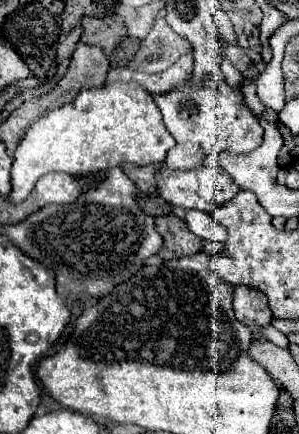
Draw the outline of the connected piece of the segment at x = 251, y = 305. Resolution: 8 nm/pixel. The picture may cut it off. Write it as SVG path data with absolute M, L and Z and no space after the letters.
M235 286L233 310L235 310L235 316L251 330L255 330L257 326L267 326L273 318L267 304L267 296L247 286Z

